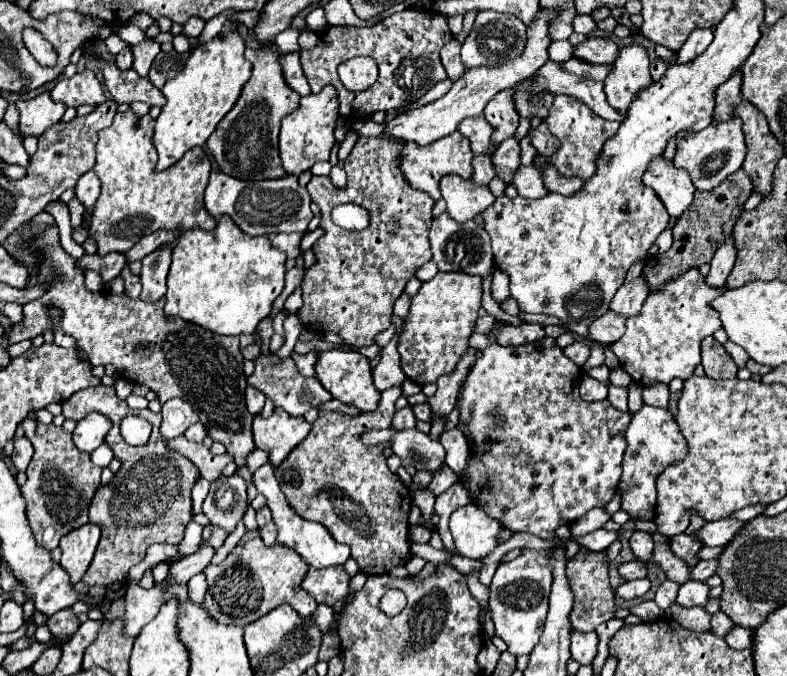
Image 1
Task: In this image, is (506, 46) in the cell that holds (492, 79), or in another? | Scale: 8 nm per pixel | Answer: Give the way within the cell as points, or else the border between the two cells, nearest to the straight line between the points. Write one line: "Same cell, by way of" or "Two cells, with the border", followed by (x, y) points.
Two cells, with the border (466, 69), (497, 69), (500, 66), (507, 65), (508, 62), (519, 60), (521, 57), (523, 57), (525, 47), (527, 46), (528, 25)

